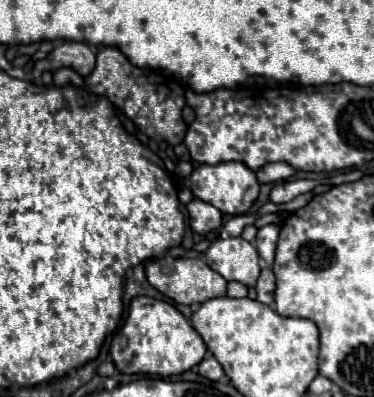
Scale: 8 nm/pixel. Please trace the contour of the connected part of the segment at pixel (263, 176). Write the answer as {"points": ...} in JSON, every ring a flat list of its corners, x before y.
{"points":[[272,162,272,164,266,164,262,166,256,176,258,176,258,182,260,184,270,184,270,182,282,182,282,180,288,180,290,176,294,176,294,168,290,164,284,164,284,162]]}

